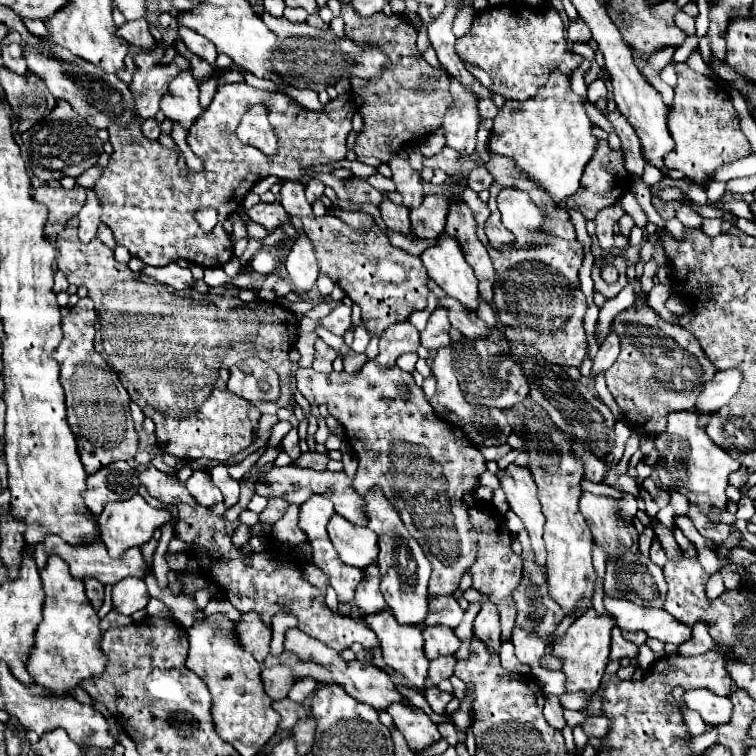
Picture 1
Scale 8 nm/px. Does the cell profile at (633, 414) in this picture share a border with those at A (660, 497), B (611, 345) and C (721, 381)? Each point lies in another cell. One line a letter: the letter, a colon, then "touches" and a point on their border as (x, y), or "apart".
A: apart
B: touches (619, 347)
C: touches (702, 388)

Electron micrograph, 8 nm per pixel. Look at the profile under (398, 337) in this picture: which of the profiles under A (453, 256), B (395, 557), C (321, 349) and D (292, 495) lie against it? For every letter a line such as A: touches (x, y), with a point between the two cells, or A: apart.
A: apart
B: touches (407, 530)
C: touches (321, 372)
D: touches (356, 490)

